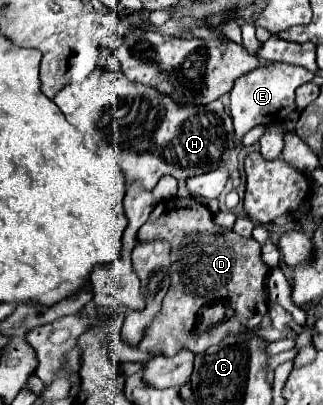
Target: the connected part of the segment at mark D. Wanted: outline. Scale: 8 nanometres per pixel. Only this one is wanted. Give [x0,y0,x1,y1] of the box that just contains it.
[138,198,268,356]

